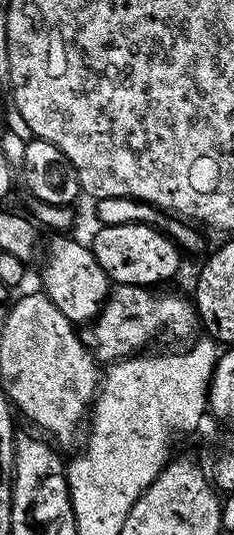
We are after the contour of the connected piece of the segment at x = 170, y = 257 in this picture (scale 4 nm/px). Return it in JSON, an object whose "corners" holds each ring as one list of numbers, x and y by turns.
{"corners":[[130,221,116,225,99,225,89,248,101,263,105,275,115,285,141,285,155,287,158,281,167,281,179,273,178,244,166,232,154,229,154,224,145,221]]}

